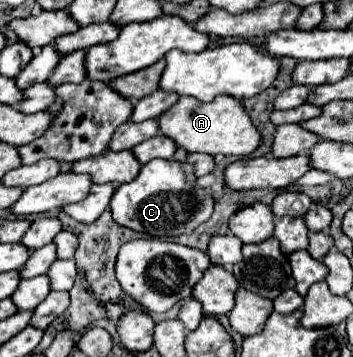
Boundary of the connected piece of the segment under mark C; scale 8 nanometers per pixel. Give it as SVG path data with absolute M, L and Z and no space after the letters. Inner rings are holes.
M154 159L142 165L138 177L126 185L116 187L110 199L112 219L128 229L148 233L152 237L176 237L192 233L198 225L210 219L214 197L210 189L196 187L192 167L174 159Z

